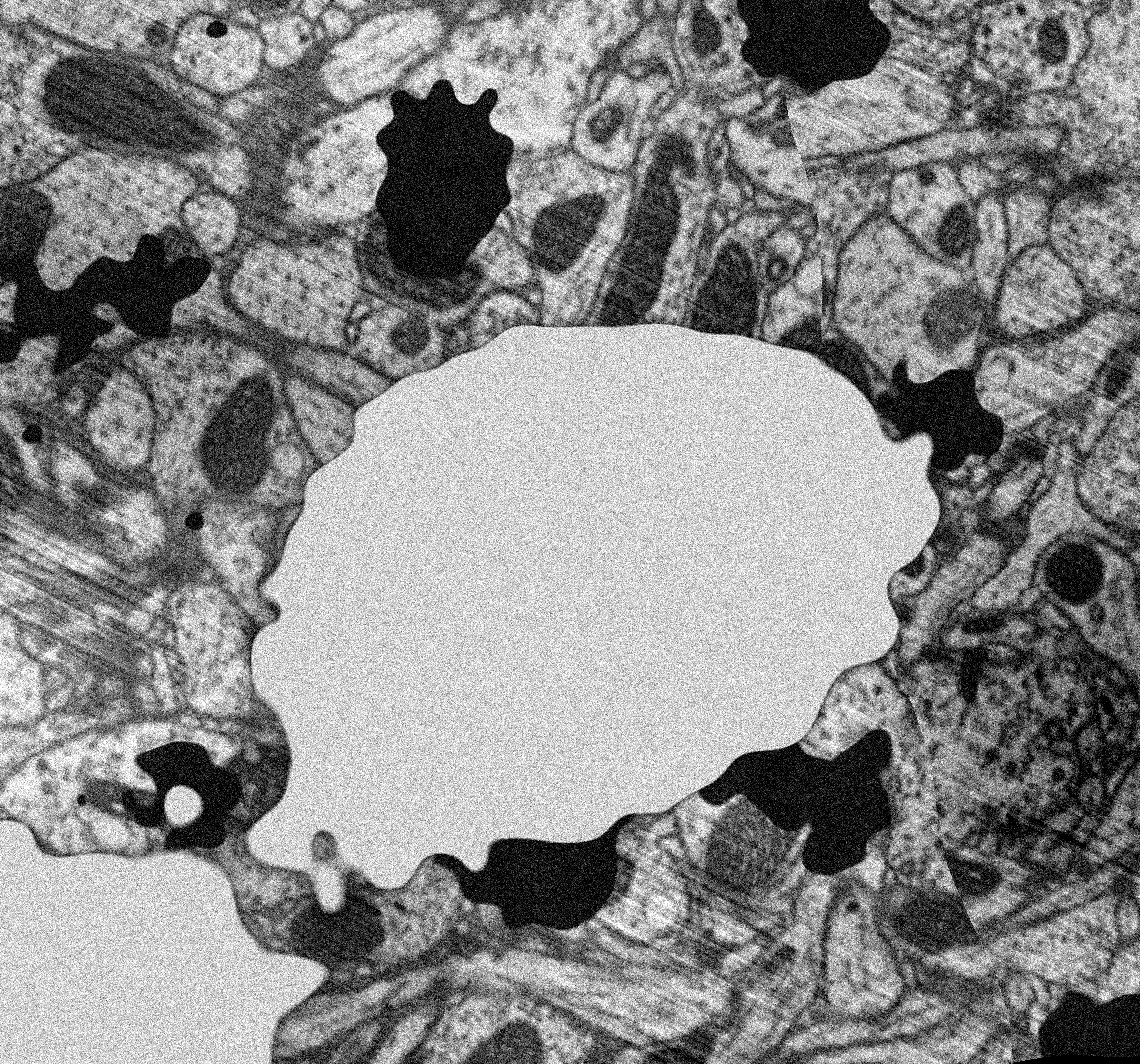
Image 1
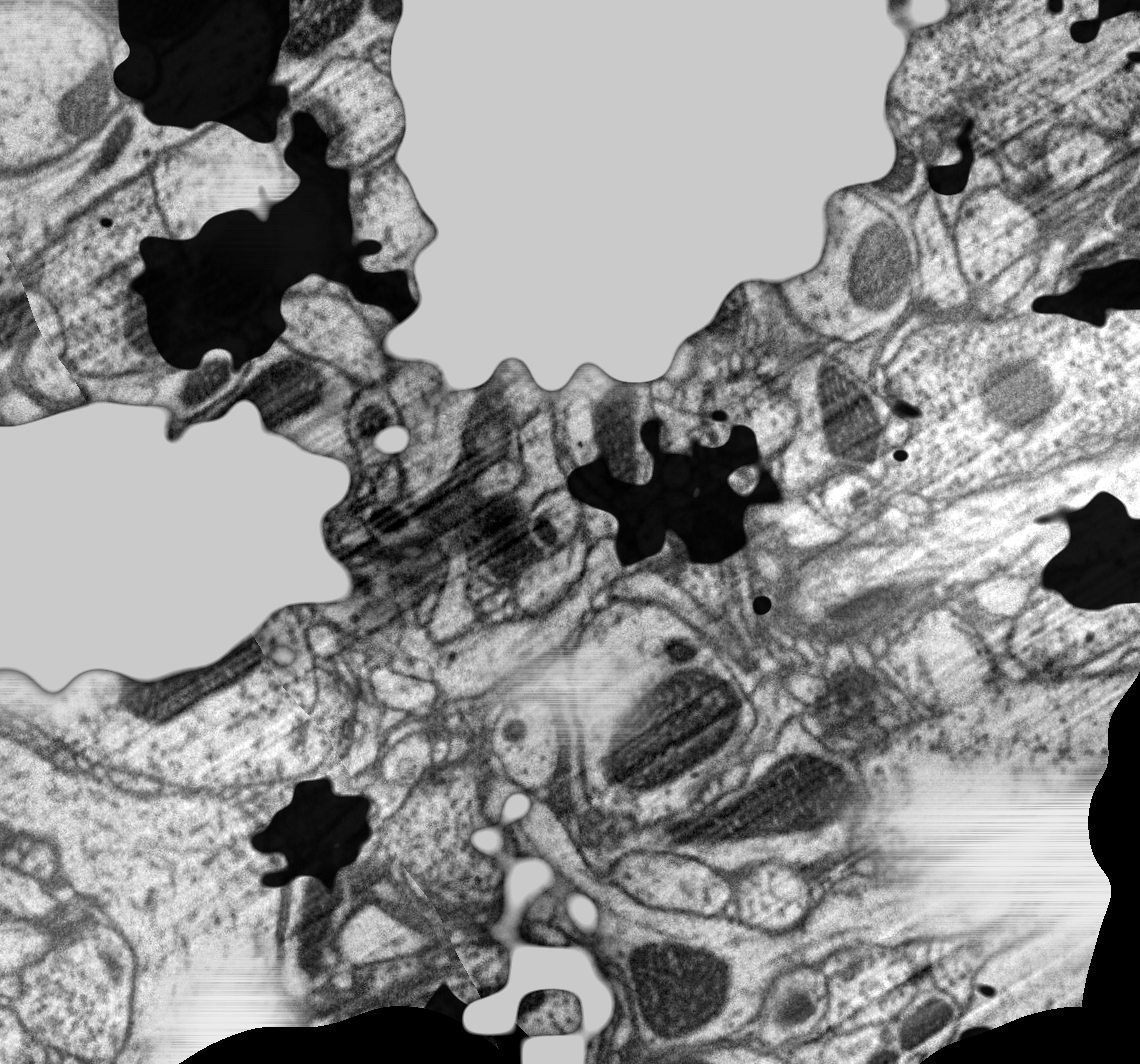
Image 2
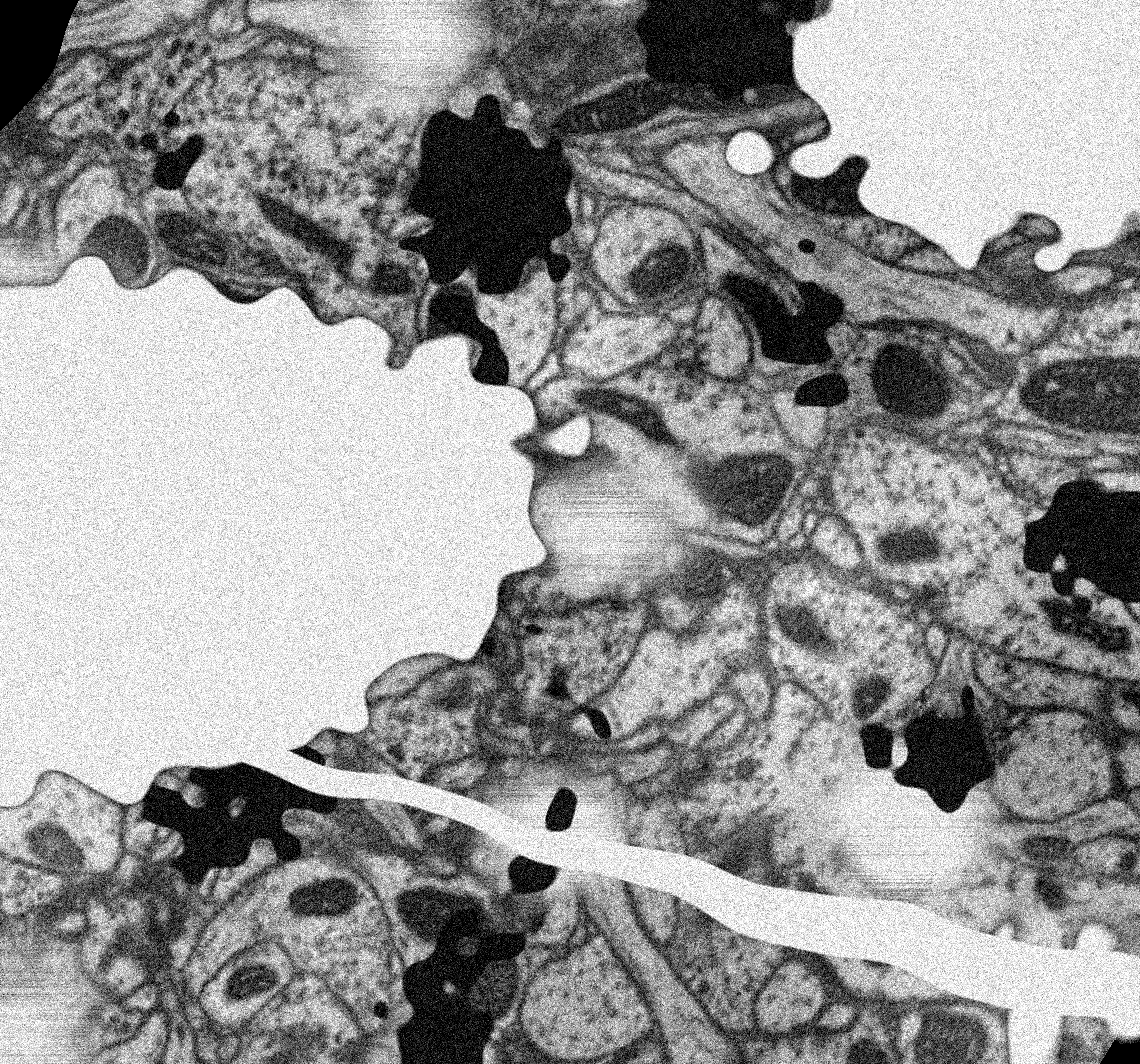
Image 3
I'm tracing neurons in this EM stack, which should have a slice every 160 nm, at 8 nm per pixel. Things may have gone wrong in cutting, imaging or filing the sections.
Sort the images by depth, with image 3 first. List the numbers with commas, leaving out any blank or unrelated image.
3, 1, 2

